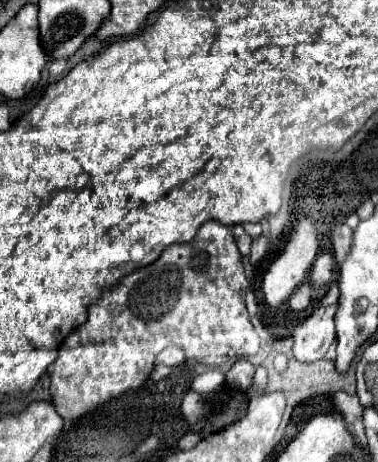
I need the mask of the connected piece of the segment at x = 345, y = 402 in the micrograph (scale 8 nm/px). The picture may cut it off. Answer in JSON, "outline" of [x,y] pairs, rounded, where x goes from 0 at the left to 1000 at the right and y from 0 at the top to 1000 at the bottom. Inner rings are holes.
{"outline":[[[894,846],[878,859],[884,859],[889,885],[910,898],[910,907],[921,916],[931,916],[942,903],[958,903],[958,877],[952,877],[952,864],[942,855],[921,855],[910,846]]]}

